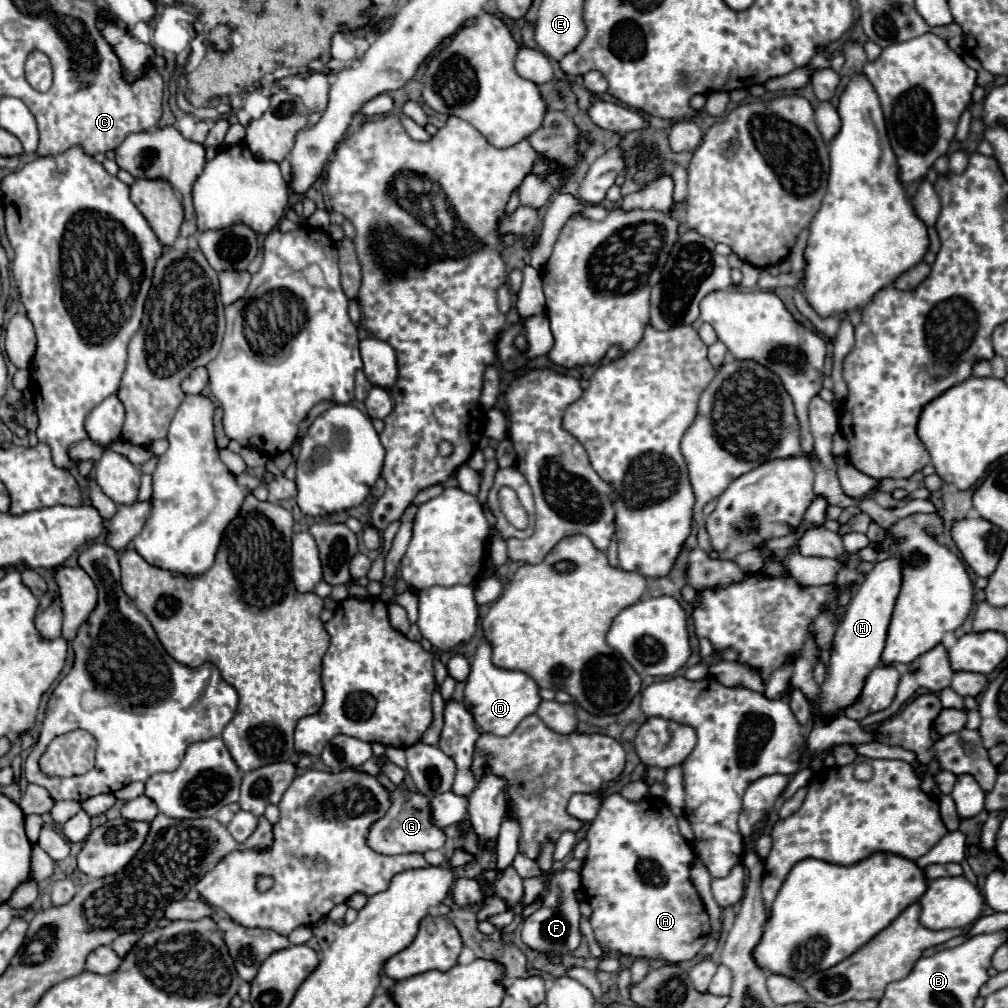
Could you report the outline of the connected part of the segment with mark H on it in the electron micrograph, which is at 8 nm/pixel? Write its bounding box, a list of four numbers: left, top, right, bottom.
[820,557,902,715]

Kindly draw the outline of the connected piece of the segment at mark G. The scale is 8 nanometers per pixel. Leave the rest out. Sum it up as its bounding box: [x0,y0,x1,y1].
[366,785,446,855]

